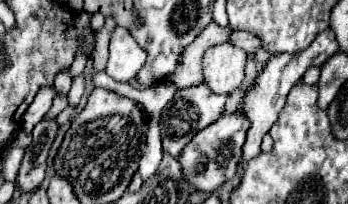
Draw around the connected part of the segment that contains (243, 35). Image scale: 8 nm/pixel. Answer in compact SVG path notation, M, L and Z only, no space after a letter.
M239 30L233 32L231 42L237 44L237 46L241 46L241 48L243 48L247 54L251 54L251 56L255 56L255 52L257 52L259 48L263 48L263 46L261 46L261 38L257 38L255 34L249 34L249 32L239 32Z

